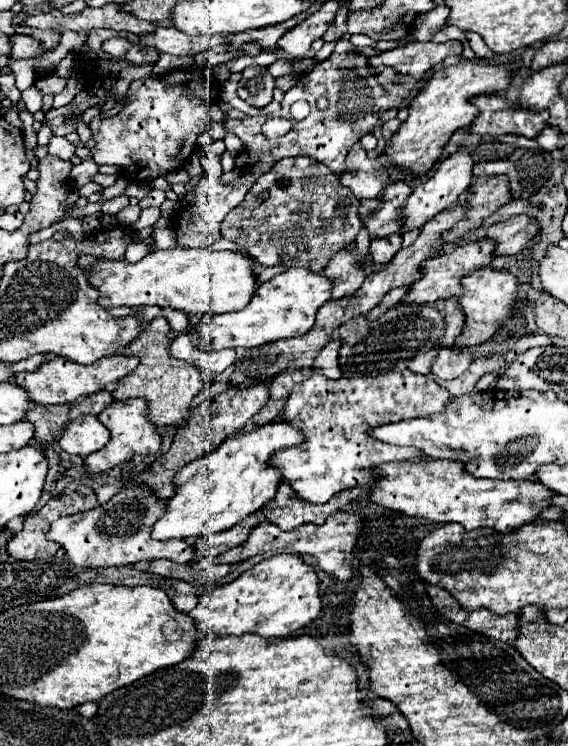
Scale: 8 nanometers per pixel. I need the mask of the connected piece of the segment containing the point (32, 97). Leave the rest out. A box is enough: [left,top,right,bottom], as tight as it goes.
[22,87,42,113]

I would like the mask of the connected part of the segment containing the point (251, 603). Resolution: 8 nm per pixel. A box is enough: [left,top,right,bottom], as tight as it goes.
[188,555,320,637]

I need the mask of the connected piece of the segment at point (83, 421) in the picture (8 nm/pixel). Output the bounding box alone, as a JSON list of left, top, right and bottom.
[58,415,108,459]

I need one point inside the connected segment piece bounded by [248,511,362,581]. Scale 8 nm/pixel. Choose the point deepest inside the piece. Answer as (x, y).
(331, 544)

